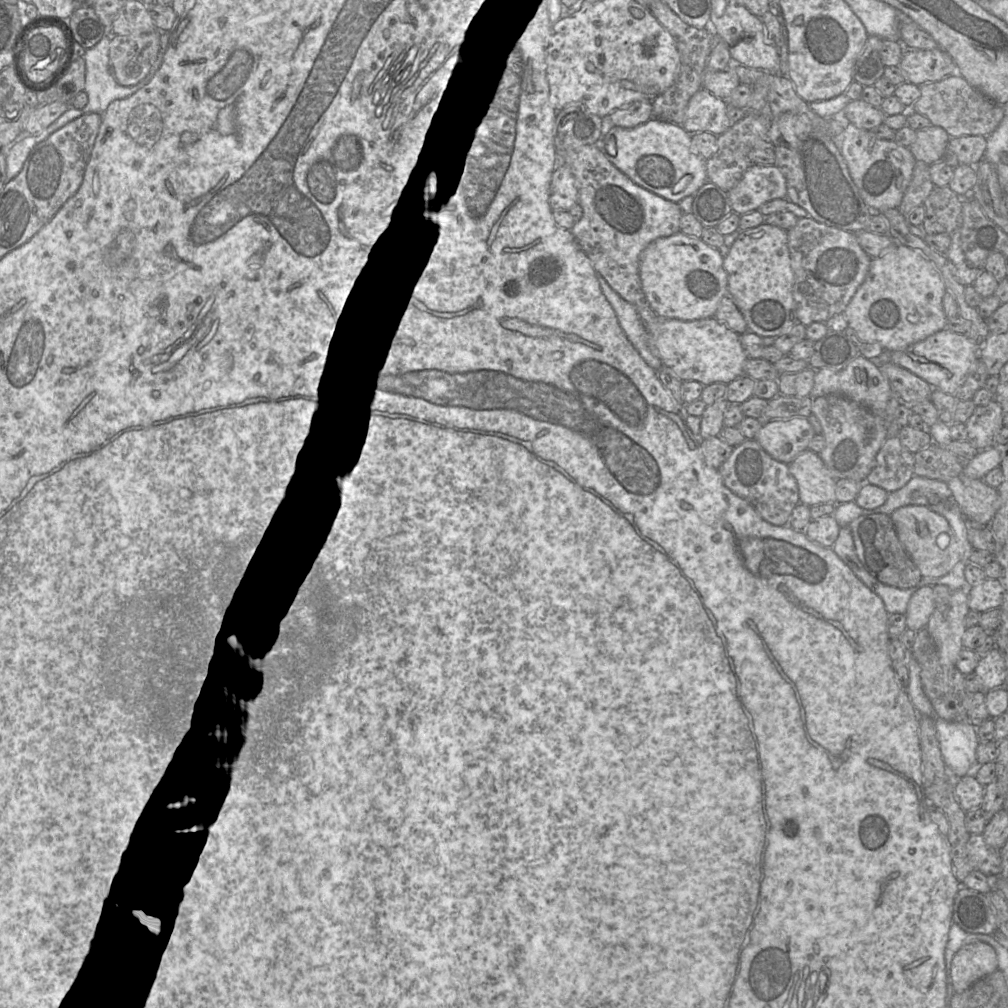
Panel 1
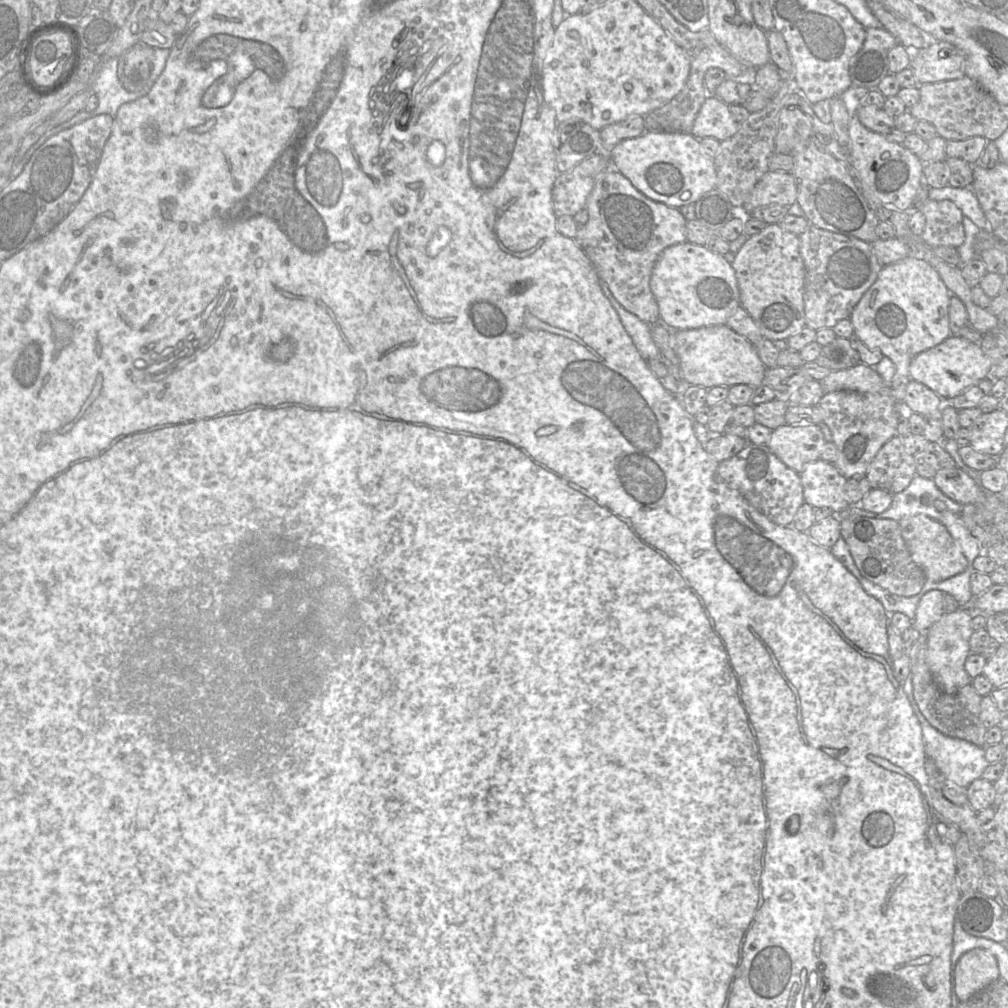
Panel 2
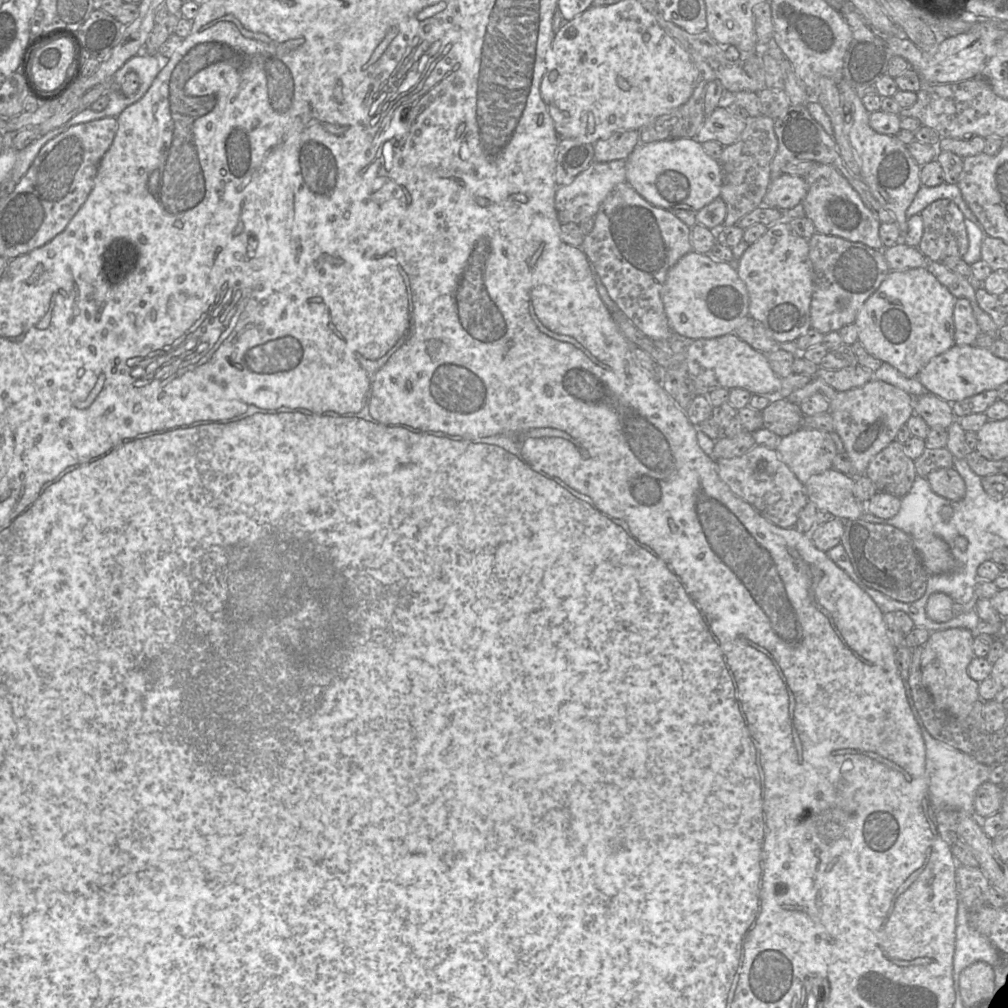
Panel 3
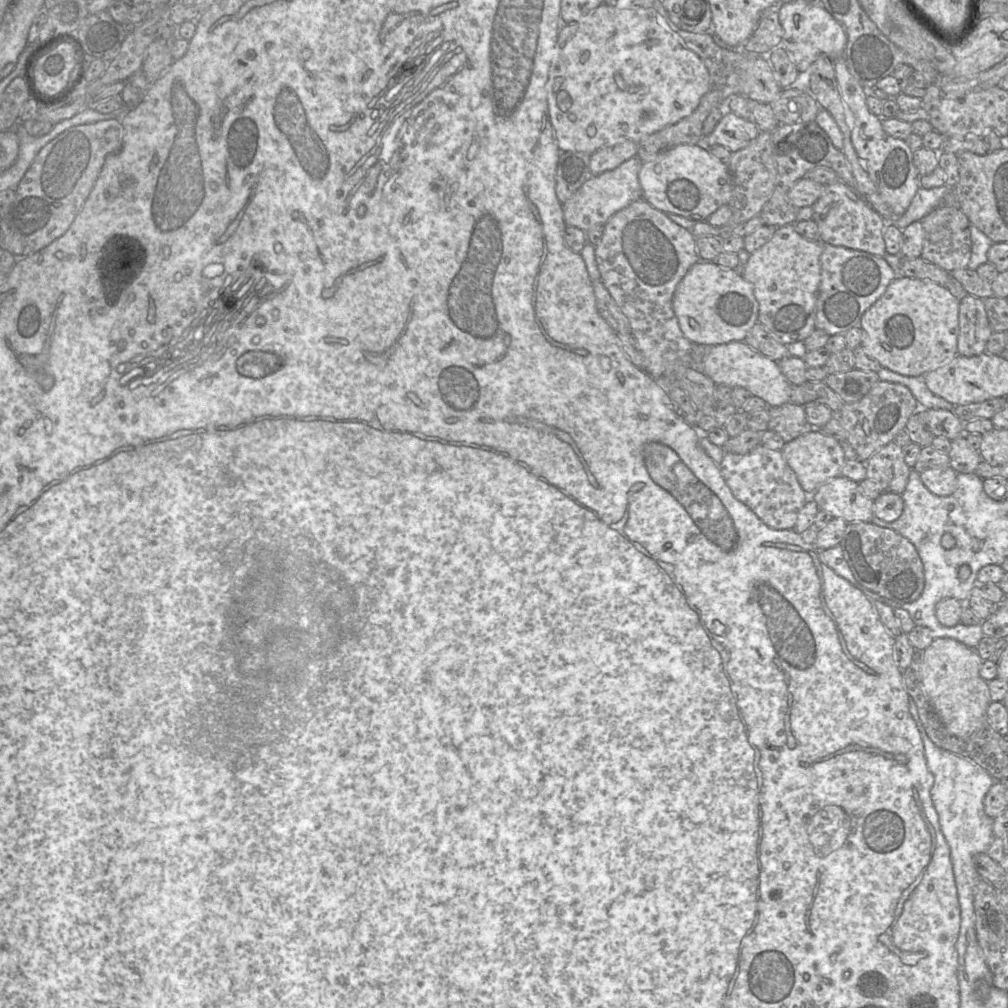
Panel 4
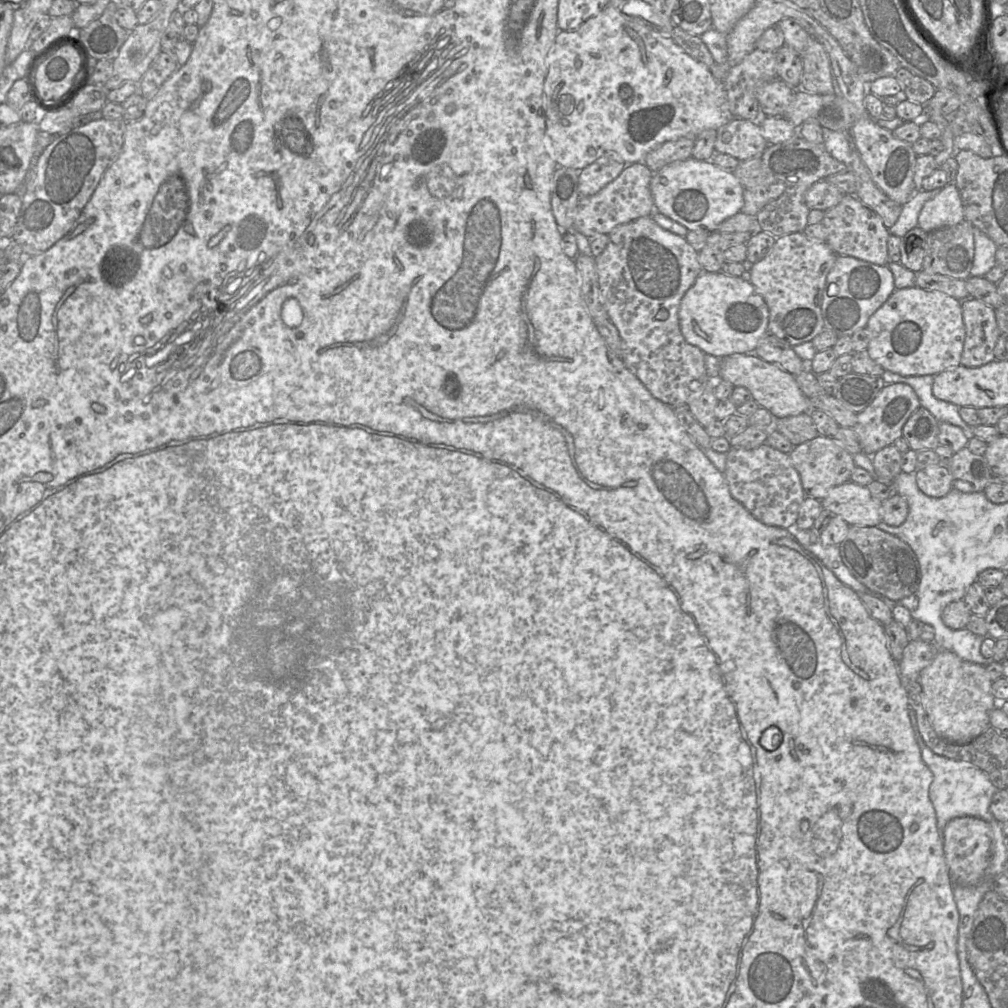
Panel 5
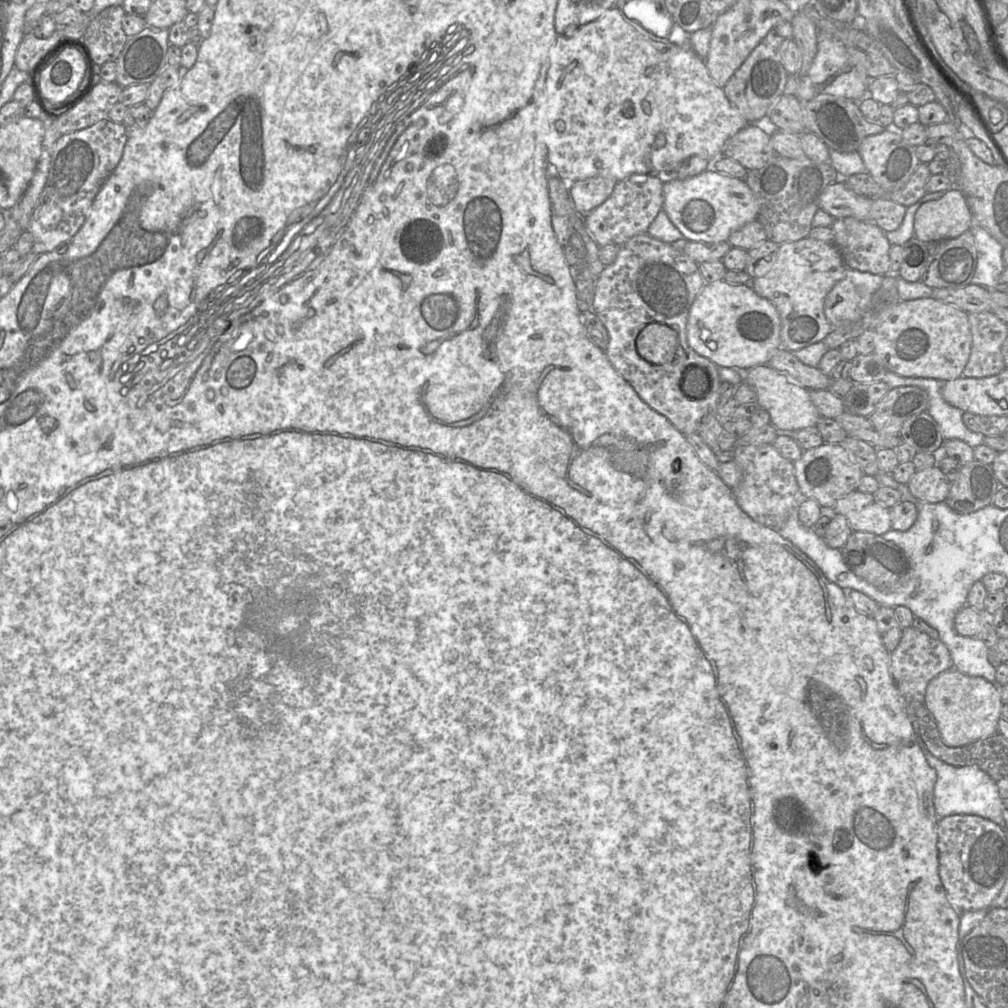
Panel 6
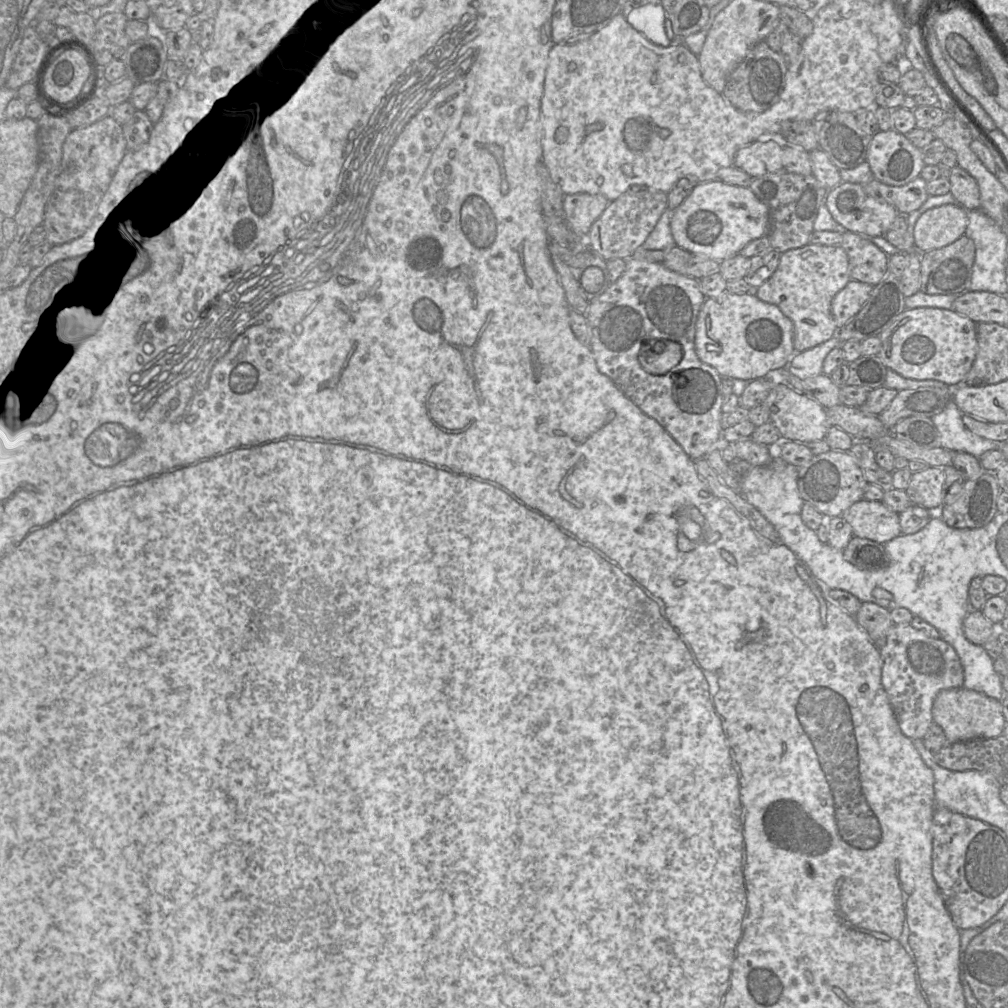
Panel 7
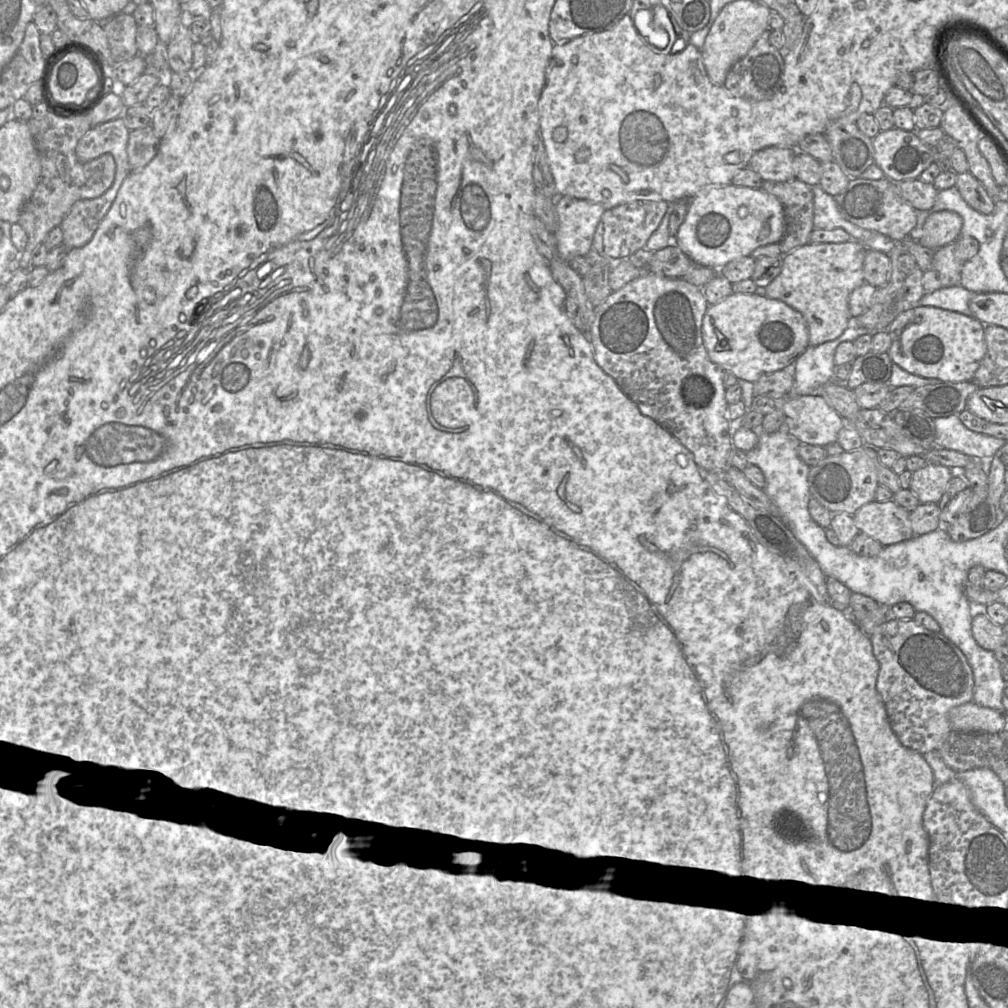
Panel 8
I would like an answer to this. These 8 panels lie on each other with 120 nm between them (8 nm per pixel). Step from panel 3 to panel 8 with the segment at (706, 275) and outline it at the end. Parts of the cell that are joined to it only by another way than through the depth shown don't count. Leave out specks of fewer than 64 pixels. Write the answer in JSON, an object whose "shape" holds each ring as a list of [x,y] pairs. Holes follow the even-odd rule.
{"shape":[[[732,293],[709,305],[702,321],[702,338],[714,363],[752,383],[791,365],[810,346],[808,326],[799,311],[756,293]]]}

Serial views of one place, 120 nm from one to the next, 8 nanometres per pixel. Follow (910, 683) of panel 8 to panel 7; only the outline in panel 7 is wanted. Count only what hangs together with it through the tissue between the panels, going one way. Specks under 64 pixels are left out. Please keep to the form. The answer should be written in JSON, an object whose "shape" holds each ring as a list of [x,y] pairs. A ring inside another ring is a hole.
{"shape":[[[911,624],[893,625],[879,651],[882,656],[882,685],[899,727],[908,738],[922,739],[933,723],[932,706],[937,694],[964,685],[960,659],[949,643],[941,638],[931,638]]]}

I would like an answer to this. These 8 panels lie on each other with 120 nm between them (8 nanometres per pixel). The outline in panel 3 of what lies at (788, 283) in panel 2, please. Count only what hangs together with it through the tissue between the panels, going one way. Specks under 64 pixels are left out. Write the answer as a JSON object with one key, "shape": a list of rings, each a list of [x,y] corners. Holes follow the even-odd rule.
{"shape":[[[776,223],[774,225],[768,226],[767,231],[762,235],[756,242],[749,245],[746,251],[743,253],[739,260],[739,267],[737,269],[738,276],[745,283],[748,295],[749,295],[749,316],[759,321],[763,327],[766,329],[769,336],[771,336],[778,343],[784,343],[789,341],[796,341],[801,336],[804,336],[810,328],[811,325],[811,300],[813,295],[813,271],[812,262],[809,257],[809,243],[808,240],[795,234],[788,223]]]}

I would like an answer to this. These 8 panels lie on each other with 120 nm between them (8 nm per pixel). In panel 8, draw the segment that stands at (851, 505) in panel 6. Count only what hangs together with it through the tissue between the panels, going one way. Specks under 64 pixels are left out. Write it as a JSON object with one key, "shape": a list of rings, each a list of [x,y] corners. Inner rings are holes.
{"shape":[[[876,500],[863,505],[854,514],[854,522],[860,532],[880,542],[884,547],[914,537],[910,512],[889,500]]]}

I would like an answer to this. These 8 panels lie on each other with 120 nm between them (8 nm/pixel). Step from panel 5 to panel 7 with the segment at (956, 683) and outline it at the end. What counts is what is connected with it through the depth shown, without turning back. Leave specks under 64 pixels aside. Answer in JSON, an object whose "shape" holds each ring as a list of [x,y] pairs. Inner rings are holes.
{"shape":[[[964,687],[940,691],[933,702],[932,717],[950,742],[995,738],[1003,734],[1006,725],[999,700]]]}

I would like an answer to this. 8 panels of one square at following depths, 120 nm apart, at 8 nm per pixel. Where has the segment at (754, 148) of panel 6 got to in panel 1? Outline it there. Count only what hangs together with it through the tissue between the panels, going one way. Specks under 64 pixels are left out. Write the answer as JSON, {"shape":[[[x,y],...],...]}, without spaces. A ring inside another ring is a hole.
{"shape":[[[701,88],[690,98],[681,126],[689,134],[710,132],[719,136],[732,126],[726,108],[725,100]]]}

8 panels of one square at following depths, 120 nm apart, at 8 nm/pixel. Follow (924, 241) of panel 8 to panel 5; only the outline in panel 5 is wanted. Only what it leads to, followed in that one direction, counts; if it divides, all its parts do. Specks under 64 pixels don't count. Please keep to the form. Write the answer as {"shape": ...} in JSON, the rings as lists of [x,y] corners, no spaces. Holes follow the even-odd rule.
{"shape":[[[954,183],[947,184],[933,199],[928,200],[918,217],[918,226],[925,232],[952,226],[963,221],[963,205]]]}

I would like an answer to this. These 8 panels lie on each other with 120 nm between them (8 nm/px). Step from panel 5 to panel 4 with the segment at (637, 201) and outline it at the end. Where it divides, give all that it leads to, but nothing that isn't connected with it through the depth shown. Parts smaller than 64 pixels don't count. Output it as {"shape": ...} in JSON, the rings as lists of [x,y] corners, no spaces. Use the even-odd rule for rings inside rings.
{"shape":[[[636,156],[623,162],[614,170],[591,176],[568,201],[562,204],[565,224],[587,232],[595,226],[604,226],[616,212],[643,199],[643,191],[638,179],[642,164],[643,162]]]}

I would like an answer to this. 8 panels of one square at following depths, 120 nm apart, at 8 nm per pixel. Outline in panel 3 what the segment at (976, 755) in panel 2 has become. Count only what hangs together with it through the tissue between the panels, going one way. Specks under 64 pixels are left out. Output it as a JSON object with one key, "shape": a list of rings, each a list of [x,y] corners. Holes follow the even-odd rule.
{"shape":[[[919,715],[922,724],[919,724],[926,748],[926,768],[928,770],[928,792],[930,794],[931,804],[935,808],[959,808],[967,813],[974,814],[974,798],[977,789],[984,782],[989,780],[991,767],[988,767],[975,758],[960,750],[944,744],[934,739],[925,728],[923,721]]]}

